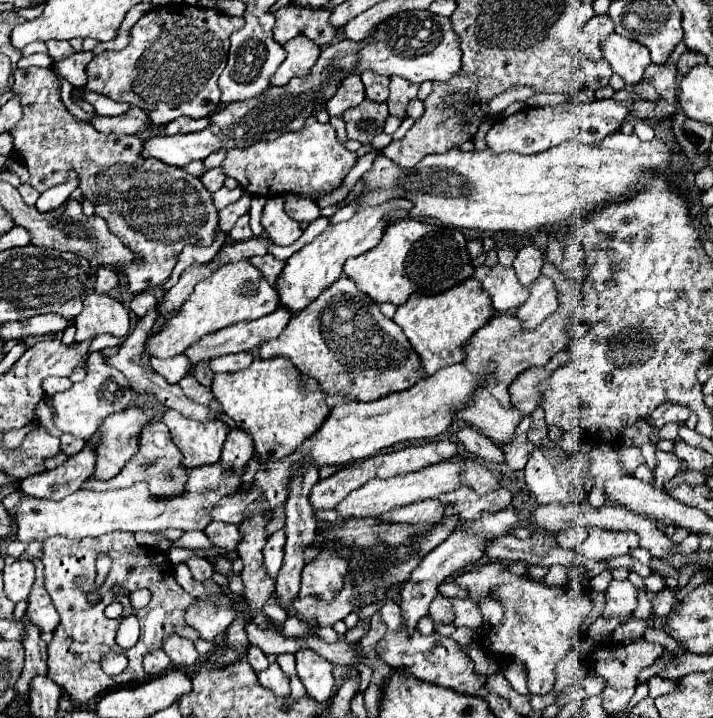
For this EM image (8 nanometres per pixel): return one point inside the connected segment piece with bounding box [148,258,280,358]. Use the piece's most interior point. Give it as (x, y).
(237, 291)

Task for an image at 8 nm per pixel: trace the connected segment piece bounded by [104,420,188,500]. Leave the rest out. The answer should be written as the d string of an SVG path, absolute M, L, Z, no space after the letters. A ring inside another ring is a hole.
M148 422L142 432L140 432L140 446L138 452L126 462L122 472L114 476L110 482L104 484L136 484L136 482L146 482L150 492L160 498L160 500L170 500L172 496L178 496L184 492L184 484L188 482L188 468L182 464L182 452L178 446L172 442L168 428L164 422Z

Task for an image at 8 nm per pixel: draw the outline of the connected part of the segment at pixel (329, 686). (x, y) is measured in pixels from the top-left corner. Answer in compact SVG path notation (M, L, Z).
M302 648L296 652L296 670L310 698L316 702L330 700L336 688L336 680L332 676L332 664L326 658L308 648Z

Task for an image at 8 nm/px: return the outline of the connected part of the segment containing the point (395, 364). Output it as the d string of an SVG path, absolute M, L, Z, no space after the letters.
M340 278L328 286L290 320L290 326L276 340L260 346L260 358L276 356L292 360L302 374L318 378L326 390L364 402L402 392L424 376L418 354L406 342L402 328L382 316L380 306L362 294L350 278Z

